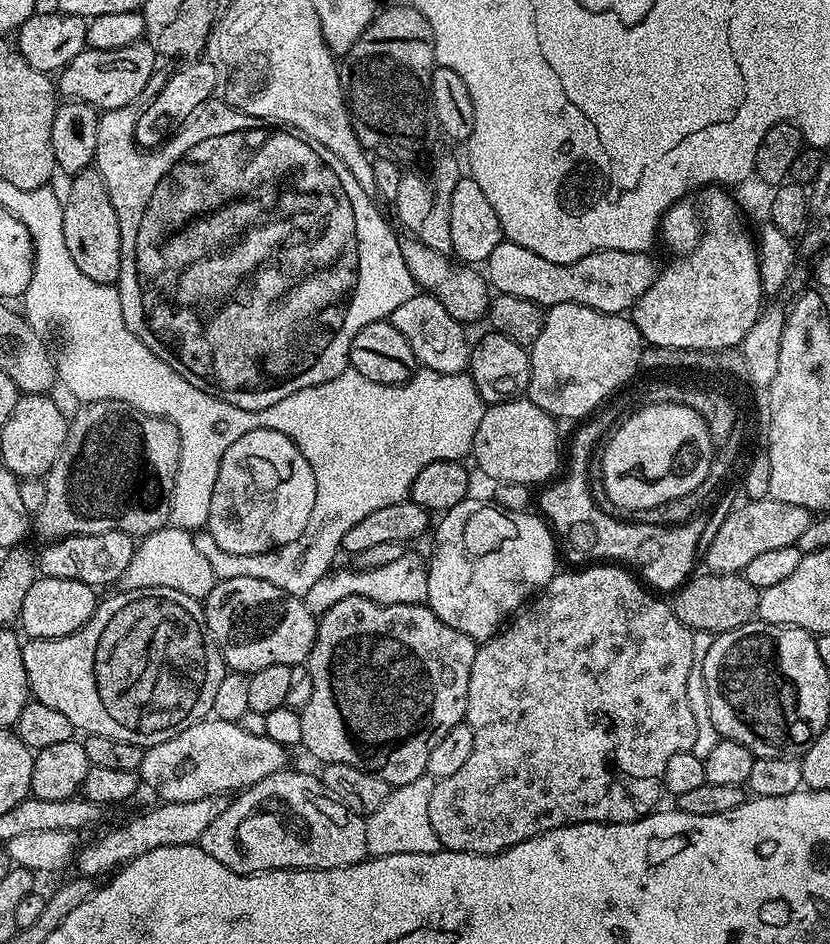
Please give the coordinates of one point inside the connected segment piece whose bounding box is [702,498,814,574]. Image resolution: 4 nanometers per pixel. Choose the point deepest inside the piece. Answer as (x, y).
(757, 526)

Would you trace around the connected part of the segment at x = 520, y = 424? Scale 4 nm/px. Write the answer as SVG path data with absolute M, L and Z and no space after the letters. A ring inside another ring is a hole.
M527 398L489 404L482 414L482 422L478 422L478 434L474 434L471 459L476 459L477 466L492 482L543 485L551 481L562 468L562 448L560 452L556 424L557 421L549 412L534 406L534 402Z

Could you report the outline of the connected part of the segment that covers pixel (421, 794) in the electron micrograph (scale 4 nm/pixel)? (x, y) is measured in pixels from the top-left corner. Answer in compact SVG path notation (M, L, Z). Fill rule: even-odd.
M427 774L393 787L386 802L378 806L364 821L368 856L389 856L390 854L434 854L442 845L434 826L430 826L430 794L434 794L434 777Z

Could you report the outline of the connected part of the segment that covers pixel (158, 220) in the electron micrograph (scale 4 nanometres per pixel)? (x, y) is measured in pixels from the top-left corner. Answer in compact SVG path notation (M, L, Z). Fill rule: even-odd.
M223 99L208 100L205 104L200 104L196 109L187 113L186 119L164 140L159 147L153 147L151 150L145 150L136 143L135 126L137 120L137 109L135 107L119 108L103 113L98 122L98 146L96 147L96 158L94 167L100 176L106 182L106 190L110 194L110 202L114 206L114 214L118 214L118 230L122 234L122 258L120 259L120 279L118 287L120 290L120 301L122 302L122 318L126 318L126 326L146 345L154 355L162 358L170 370L182 374L190 386L198 386L198 390L206 390L206 394L222 398L242 410L262 410L266 406L274 406L274 402L282 402L282 398L287 398L289 394L298 394L298 390L306 390L306 386L314 386L322 382L330 382L338 374L342 374L344 369L349 367L348 355L350 354L350 342L354 342L354 334L362 330L362 326L370 326L370 322L379 320L388 320L414 294L414 281L406 262L400 253L400 240L398 236L392 233L390 225L384 221L384 216L378 209L372 205L373 197L354 182L354 174L346 170L346 166L326 146L314 142L314 138L305 136L303 132L293 132L291 128L283 126L269 126L263 120L256 120L253 116L247 116L236 108L224 103Z

